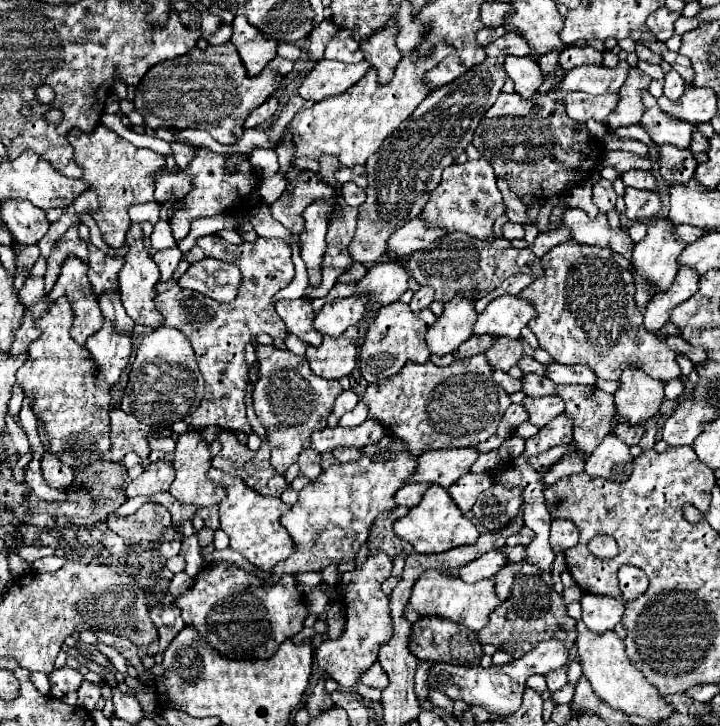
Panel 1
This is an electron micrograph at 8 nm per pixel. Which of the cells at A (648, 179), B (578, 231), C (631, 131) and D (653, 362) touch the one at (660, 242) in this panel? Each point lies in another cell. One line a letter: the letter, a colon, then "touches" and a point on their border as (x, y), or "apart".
A: apart
B: touches (631, 251)
C: apart
D: touches (634, 291)

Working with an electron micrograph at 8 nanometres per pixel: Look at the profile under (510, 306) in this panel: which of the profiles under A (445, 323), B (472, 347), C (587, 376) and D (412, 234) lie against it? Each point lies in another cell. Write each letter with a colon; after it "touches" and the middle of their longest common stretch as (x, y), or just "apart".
A: touches (474, 324)
B: touches (485, 334)
C: apart
D: apart

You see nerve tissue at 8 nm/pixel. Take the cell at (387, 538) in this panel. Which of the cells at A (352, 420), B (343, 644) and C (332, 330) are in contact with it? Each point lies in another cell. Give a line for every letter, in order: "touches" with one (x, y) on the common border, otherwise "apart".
A: apart
B: touches (384, 554)
C: apart

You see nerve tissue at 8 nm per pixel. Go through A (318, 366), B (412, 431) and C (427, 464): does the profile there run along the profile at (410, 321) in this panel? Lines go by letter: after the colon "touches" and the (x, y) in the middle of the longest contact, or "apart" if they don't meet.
A: touches (356, 357)
B: touches (399, 370)
C: apart

